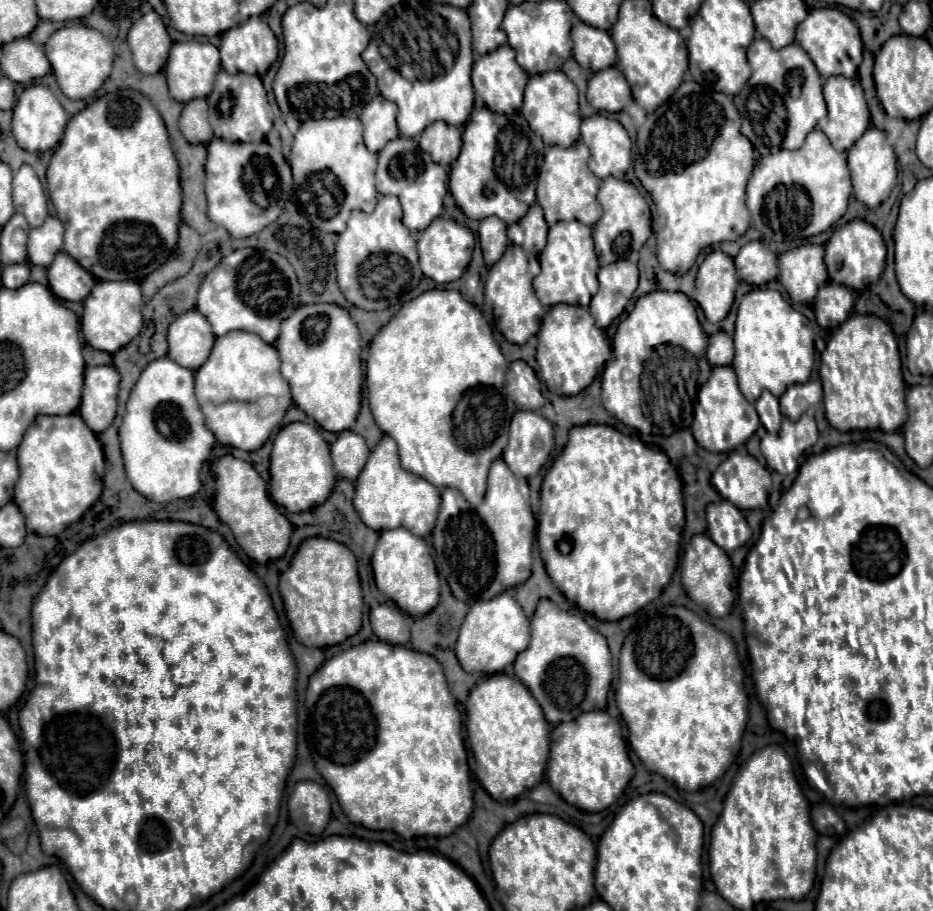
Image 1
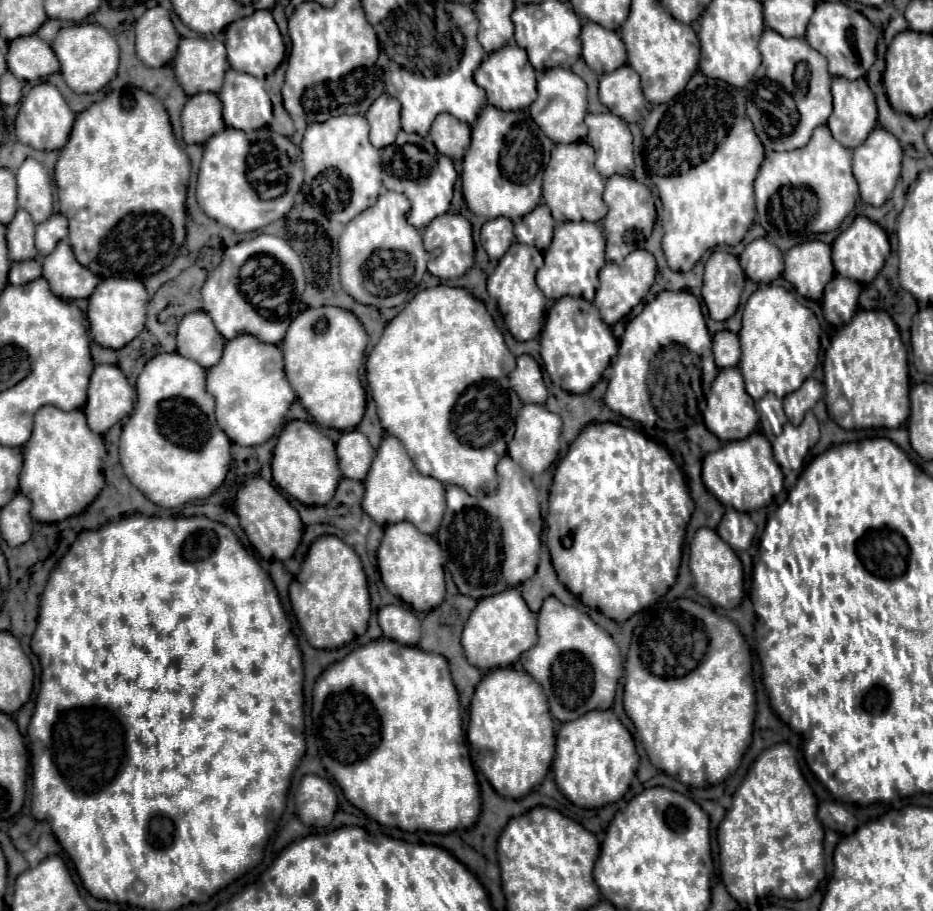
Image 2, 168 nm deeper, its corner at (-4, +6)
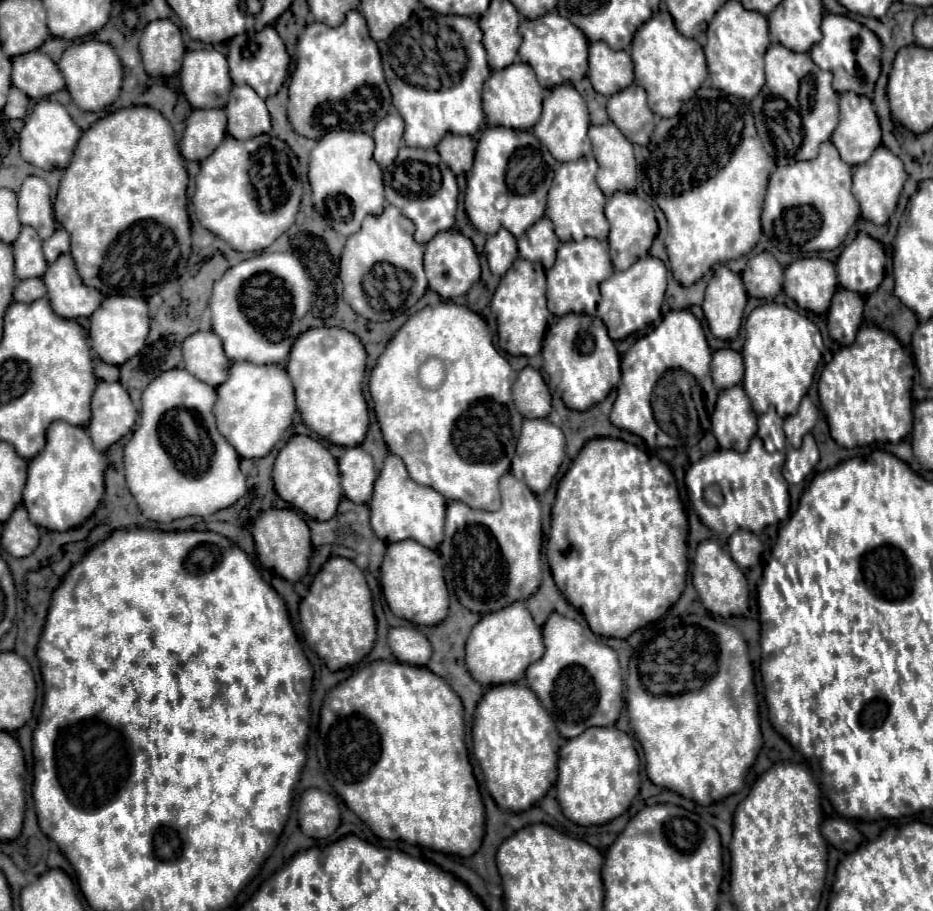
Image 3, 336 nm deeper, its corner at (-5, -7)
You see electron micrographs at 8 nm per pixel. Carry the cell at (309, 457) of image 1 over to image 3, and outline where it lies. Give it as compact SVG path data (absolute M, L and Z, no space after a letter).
M293 435L279 451L273 467L273 483L277 495L283 501L301 509L317 521L329 521L335 515L337 505L343 497L343 489L339 487L337 459L317 439L311 439L309 435Z

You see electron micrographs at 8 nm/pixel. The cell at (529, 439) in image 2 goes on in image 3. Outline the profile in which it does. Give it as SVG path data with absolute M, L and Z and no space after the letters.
M525 419L523 421L523 431L517 439L515 457L511 461L511 473L517 479L525 479L525 485L535 493L541 495L549 489L553 477L559 471L559 465L563 463L565 457L565 435L563 431L549 423L547 419Z

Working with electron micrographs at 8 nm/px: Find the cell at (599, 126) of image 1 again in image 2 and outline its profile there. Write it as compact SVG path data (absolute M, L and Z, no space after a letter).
M586 114L588 142L596 150L596 170L608 178L612 174L630 176L634 172L632 156L632 134L628 124L618 116L604 114Z

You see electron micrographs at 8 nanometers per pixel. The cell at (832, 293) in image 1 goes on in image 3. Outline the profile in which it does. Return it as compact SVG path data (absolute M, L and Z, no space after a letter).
M839 289L831 299L827 315L831 339L835 339L841 345L851 345L857 335L861 319L863 319L863 297L855 295L855 291Z

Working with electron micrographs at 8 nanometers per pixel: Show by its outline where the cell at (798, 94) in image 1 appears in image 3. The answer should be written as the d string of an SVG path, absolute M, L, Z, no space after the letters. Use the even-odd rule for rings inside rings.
M773 43L767 49L765 73L767 81L759 95L751 101L751 111L759 111L759 123L755 123L755 127L763 149L773 159L815 159L819 145L829 141L839 121L839 93L835 93L831 87L831 73L817 67L807 53L795 53L779 43ZM763 99L783 99L783 103L787 103L787 107L799 115L799 123L803 123L803 127L799 127L799 139L795 139L795 147L787 147L787 143L775 143L775 139L767 135L767 123L763 123Z

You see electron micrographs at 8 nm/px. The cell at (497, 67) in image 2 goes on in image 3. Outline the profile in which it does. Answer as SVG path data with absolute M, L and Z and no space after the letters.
M515 61L501 71L493 71L483 87L483 111L489 125L501 125L511 129L529 129L539 121L543 91L537 83L535 71L527 63Z

